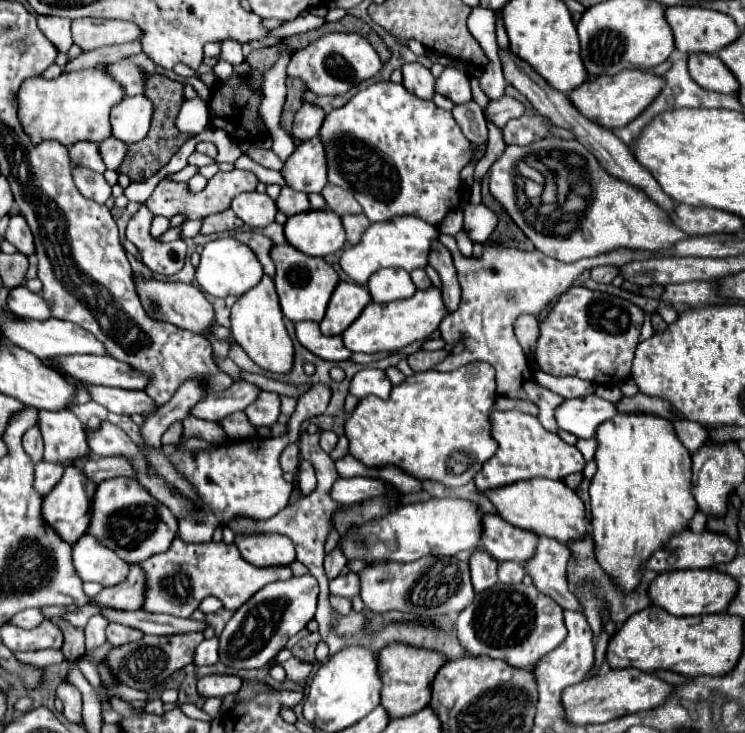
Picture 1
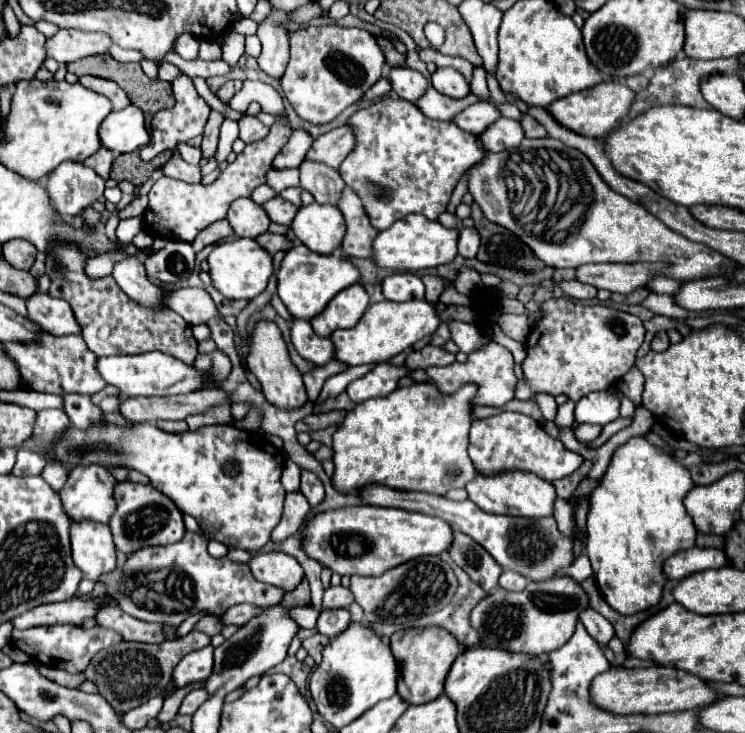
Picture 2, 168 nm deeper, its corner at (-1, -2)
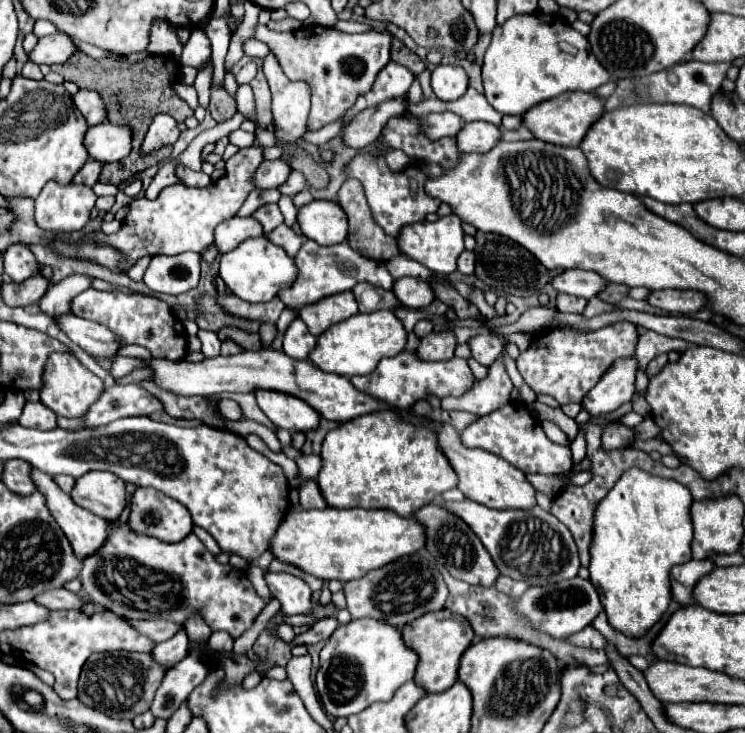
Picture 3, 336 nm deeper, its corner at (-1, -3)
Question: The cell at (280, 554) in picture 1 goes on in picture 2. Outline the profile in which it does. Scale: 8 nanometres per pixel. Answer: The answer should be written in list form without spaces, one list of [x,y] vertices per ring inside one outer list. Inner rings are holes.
[[[273,551],[273,553],[255,555],[249,561],[249,567],[257,581],[281,587],[285,593],[293,591],[303,579],[301,565],[293,557],[287,557],[285,553]]]

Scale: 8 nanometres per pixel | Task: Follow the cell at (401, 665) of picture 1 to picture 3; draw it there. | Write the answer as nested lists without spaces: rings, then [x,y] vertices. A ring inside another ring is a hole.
[[[441,610],[435,614],[423,614],[423,618],[407,624],[401,630],[401,634],[403,634],[405,644],[411,650],[415,650],[415,654],[419,656],[413,680],[425,692],[445,692],[447,688],[455,684],[459,658],[467,650],[467,646],[475,640],[475,634],[471,626],[467,626],[467,620],[459,618],[457,614],[451,614],[449,610]]]

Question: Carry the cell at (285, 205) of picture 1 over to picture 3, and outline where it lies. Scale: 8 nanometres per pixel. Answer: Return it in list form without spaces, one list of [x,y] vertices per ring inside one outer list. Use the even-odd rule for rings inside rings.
[[[265,204],[265,206],[261,206],[257,212],[253,212],[253,216],[261,222],[265,234],[271,232],[275,226],[283,224],[283,214],[281,214],[281,210],[279,210],[277,204]]]

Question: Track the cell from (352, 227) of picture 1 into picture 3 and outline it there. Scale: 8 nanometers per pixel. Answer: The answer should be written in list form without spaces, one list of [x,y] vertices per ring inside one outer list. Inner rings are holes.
[[[347,180],[341,186],[339,206],[345,210],[349,218],[347,244],[355,252],[361,252],[363,256],[377,262],[387,262],[389,258],[399,254],[395,238],[385,234],[383,228],[373,220],[363,194],[363,186],[357,180]]]

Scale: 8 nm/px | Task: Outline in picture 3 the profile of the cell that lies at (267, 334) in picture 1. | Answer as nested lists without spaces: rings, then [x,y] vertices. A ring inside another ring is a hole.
[[[255,390],[259,408],[277,426],[289,432],[309,432],[319,424],[319,412],[293,394],[277,390]]]

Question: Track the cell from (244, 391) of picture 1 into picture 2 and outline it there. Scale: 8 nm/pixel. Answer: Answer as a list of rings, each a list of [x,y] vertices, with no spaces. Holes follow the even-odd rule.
[[[211,387],[175,397],[125,397],[125,401],[119,403],[119,413],[131,423],[155,423],[157,419],[185,419],[187,415],[221,403],[229,403],[227,395]]]

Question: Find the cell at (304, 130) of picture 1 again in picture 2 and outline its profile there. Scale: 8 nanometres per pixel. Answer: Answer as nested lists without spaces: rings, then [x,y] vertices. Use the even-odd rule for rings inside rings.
[[[295,129],[289,143],[279,151],[279,155],[275,157],[275,161],[271,163],[273,169],[293,169],[293,167],[299,167],[301,161],[305,159],[307,155],[307,149],[311,149],[313,145],[313,139],[309,133],[301,131],[301,129]]]

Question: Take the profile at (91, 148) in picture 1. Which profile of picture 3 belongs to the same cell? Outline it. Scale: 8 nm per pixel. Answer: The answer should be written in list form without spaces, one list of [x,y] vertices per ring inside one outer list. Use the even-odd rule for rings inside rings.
[[[47,182],[35,200],[35,220],[45,230],[75,232],[81,230],[91,216],[97,194],[87,184]]]

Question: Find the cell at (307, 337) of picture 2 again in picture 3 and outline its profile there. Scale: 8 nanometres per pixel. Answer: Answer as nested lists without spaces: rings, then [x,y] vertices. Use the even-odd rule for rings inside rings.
[[[295,318],[291,326],[285,332],[285,354],[297,360],[309,360],[309,354],[313,346],[317,344],[317,338],[307,330],[307,326]]]

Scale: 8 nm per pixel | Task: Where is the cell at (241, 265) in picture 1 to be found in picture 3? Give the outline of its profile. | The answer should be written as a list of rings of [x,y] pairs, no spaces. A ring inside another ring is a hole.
[[[265,236],[245,240],[235,250],[225,252],[219,258],[221,280],[227,284],[231,294],[239,296],[245,302],[269,302],[271,298],[277,296],[281,288],[291,286],[295,274],[297,270],[293,266],[293,258],[289,258],[283,248],[271,244]]]

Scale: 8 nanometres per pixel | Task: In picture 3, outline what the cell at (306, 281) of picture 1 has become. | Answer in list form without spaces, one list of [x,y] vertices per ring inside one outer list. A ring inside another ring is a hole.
[[[307,240],[295,256],[295,266],[297,266],[295,282],[289,288],[279,290],[279,294],[277,294],[281,298],[281,302],[289,308],[303,308],[303,306],[315,304],[327,296],[351,290],[359,282],[369,282],[375,288],[383,288],[383,290],[391,290],[391,286],[393,286],[393,278],[387,272],[385,264],[379,264],[375,260],[363,258],[361,254],[355,254],[347,246],[347,242],[323,248],[323,246],[317,246],[315,242]]]

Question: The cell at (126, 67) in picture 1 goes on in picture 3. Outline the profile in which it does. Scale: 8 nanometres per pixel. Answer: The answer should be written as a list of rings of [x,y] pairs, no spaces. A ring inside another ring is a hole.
[[[79,90],[73,96],[73,100],[75,100],[75,106],[81,110],[81,114],[85,116],[85,120],[89,122],[89,126],[107,122],[107,108],[105,108],[105,102],[103,102],[99,92]]]

